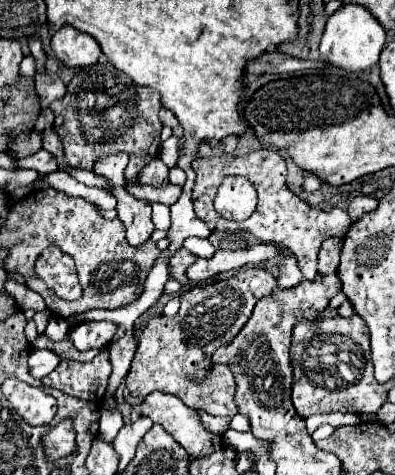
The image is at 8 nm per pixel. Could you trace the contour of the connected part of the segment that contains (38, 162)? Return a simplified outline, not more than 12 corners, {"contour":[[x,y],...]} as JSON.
{"contour":[[41,149],[25,159],[17,159],[19,169],[39,173],[57,171],[57,159]]}

